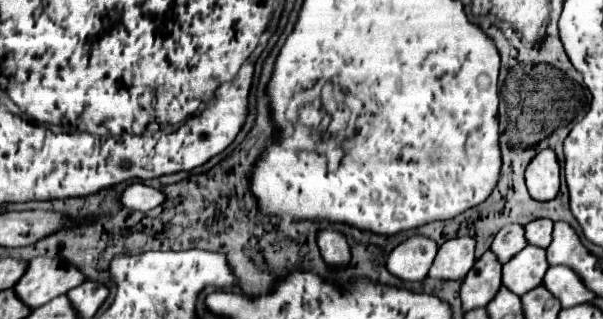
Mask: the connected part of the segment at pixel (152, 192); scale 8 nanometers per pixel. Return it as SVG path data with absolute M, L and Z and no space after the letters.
M142 182L130 184L122 196L120 196L120 204L128 210L140 210L140 212L148 212L152 208L156 208L158 204L164 202L164 194L152 186L146 186Z

